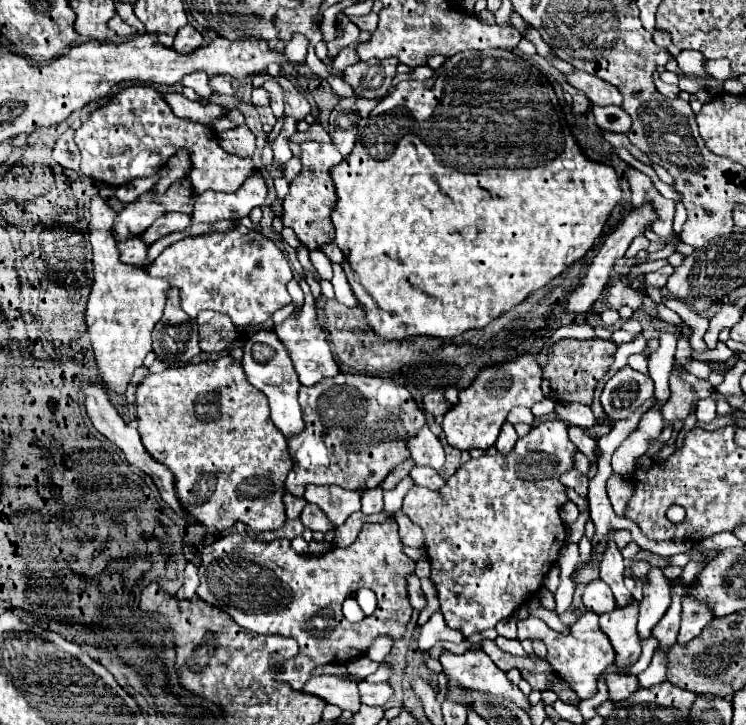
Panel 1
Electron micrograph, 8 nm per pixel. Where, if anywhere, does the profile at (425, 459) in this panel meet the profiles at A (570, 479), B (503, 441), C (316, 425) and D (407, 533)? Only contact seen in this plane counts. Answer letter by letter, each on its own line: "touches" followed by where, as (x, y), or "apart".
A: apart
B: apart
C: touches (411, 438)
D: apart

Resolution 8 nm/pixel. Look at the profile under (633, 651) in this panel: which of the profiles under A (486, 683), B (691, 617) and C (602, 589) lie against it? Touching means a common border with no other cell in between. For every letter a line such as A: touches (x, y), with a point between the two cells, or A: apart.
A: apart
B: apart
C: touches (607, 612)

